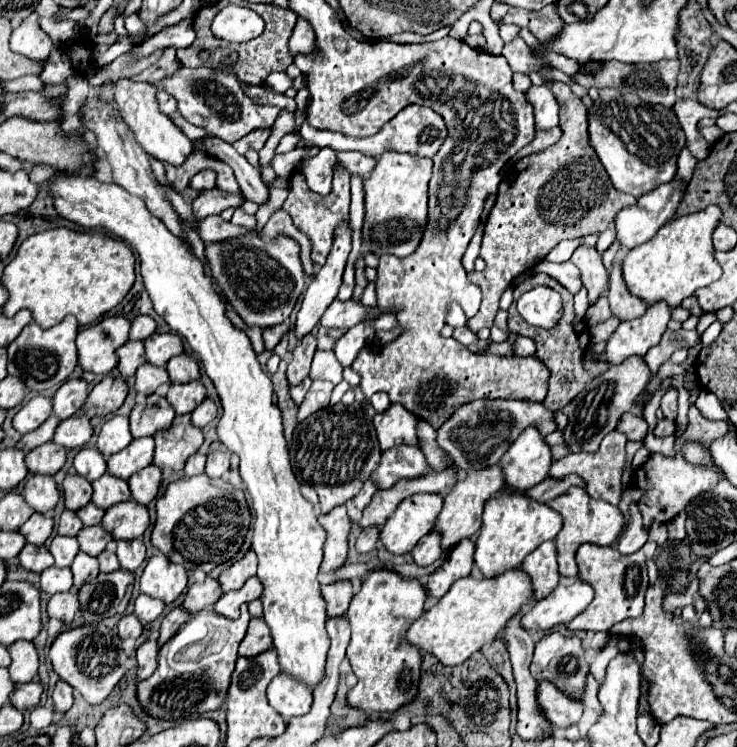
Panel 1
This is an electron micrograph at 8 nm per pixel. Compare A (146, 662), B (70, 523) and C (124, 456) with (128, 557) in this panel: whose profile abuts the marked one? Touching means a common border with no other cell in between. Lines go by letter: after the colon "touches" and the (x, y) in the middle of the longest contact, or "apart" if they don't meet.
A: apart
B: apart
C: apart

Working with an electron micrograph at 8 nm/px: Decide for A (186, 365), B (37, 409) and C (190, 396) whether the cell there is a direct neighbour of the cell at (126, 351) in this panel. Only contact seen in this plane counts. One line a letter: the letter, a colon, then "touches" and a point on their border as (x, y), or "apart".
A: apart
B: apart
C: apart

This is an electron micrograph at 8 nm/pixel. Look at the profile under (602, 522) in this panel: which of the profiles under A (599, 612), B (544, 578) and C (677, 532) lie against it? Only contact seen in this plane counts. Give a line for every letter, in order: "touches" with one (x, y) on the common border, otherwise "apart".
A: touches (577, 551)
B: touches (556, 560)
C: apart

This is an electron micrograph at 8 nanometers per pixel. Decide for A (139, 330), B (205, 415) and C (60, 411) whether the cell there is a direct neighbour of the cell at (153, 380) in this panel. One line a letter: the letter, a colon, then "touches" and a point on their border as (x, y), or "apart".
A: apart
B: apart
C: apart

